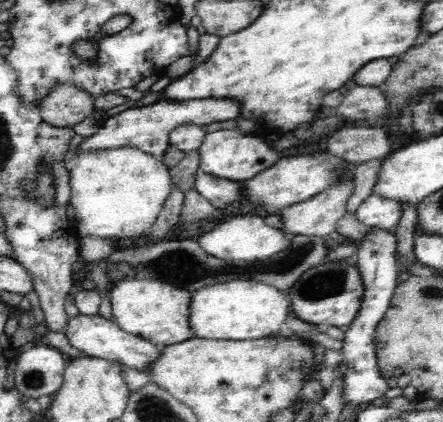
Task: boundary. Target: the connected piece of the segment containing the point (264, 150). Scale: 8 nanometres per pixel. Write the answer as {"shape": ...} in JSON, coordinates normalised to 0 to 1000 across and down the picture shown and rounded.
{"shape":[[[533,303],[465,315],[449,351],[449,372],[449,396],[465,412],[540,431],[573,422],[585,408],[609,398],[632,365],[605,346],[591,320],[553,318]]]}

